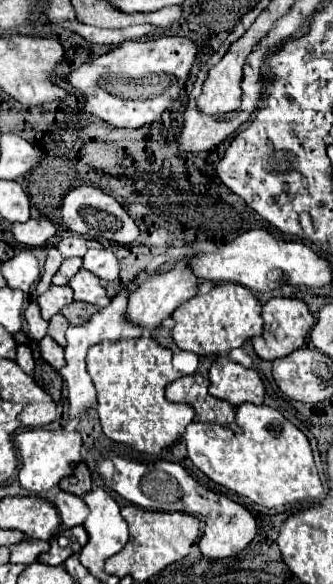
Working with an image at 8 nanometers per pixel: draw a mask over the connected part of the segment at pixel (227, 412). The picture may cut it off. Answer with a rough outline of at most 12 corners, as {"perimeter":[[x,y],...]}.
{"perimeter":[[200,373],[166,387],[166,399],[194,407],[198,421],[236,429],[236,407],[208,393]]}

